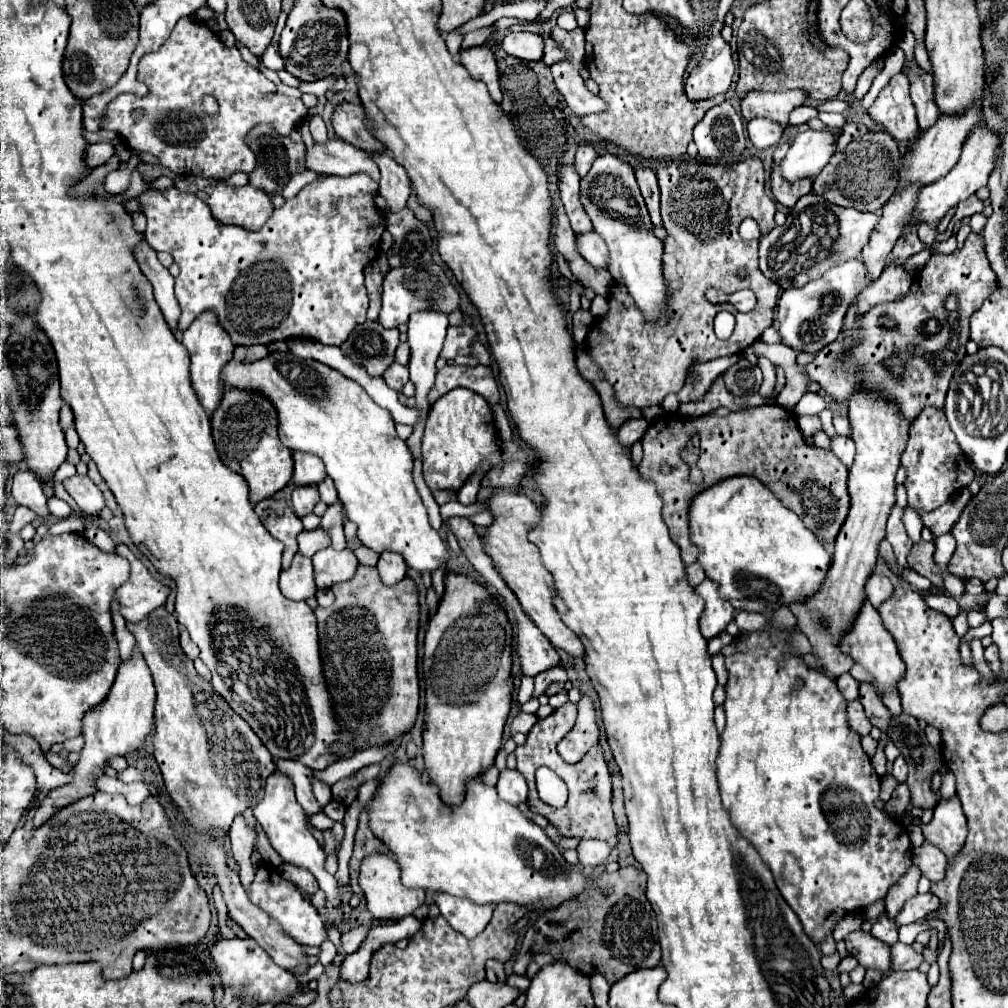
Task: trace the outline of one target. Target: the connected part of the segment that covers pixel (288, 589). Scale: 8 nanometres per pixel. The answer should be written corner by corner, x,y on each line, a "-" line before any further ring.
296,554
292,566
280,574
280,590
290,600
308,600
316,594
316,584
312,576
312,560

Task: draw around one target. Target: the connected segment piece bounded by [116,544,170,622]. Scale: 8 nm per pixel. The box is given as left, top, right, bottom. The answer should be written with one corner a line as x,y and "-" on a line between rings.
118,544
116,554
130,562
130,578
116,592
116,598
120,600
120,614
126,618
126,622
140,622
152,610
164,606
170,588
156,580
148,568
128,550
128,546

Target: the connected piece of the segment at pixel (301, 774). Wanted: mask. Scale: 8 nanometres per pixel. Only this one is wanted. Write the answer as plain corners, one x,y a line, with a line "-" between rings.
278,758
278,760
274,760
274,764
276,764
278,772
284,772
292,780
292,784
296,788
296,800
300,802
304,812
308,812
308,816
320,812
322,808
318,806
318,802
312,794
312,778
314,778
312,770
304,764
300,764
298,760

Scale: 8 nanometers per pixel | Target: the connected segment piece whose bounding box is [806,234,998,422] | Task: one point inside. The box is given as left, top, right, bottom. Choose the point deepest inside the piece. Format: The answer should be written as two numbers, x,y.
908,350

